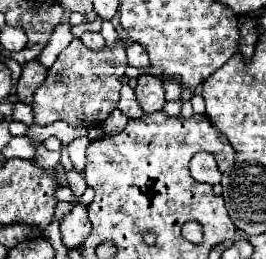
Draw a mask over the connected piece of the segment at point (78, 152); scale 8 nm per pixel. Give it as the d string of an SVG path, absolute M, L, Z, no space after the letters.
M79 137L79 139L75 139L75 141L69 145L69 157L71 157L73 167L75 167L77 173L83 173L83 169L85 169L85 163L87 163L87 159L85 159L85 149L87 149L89 143L91 143L91 141L89 141L87 137Z

